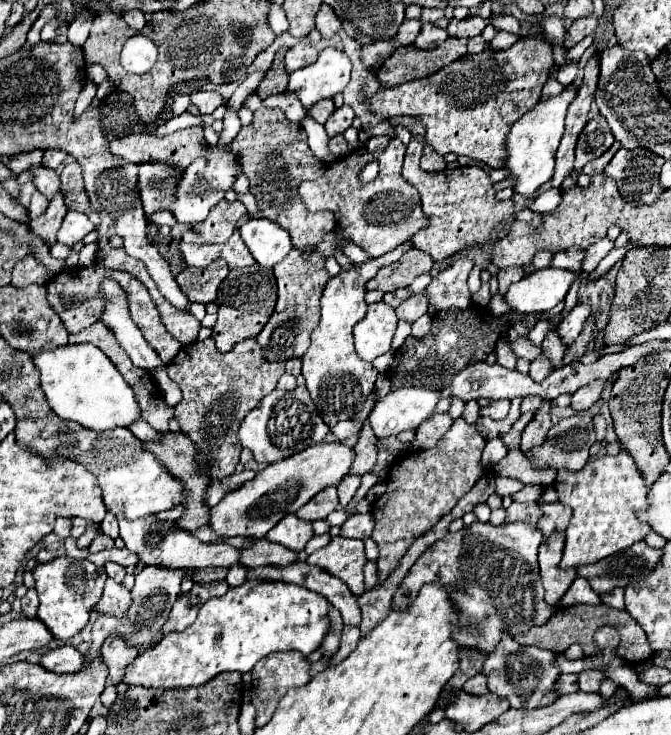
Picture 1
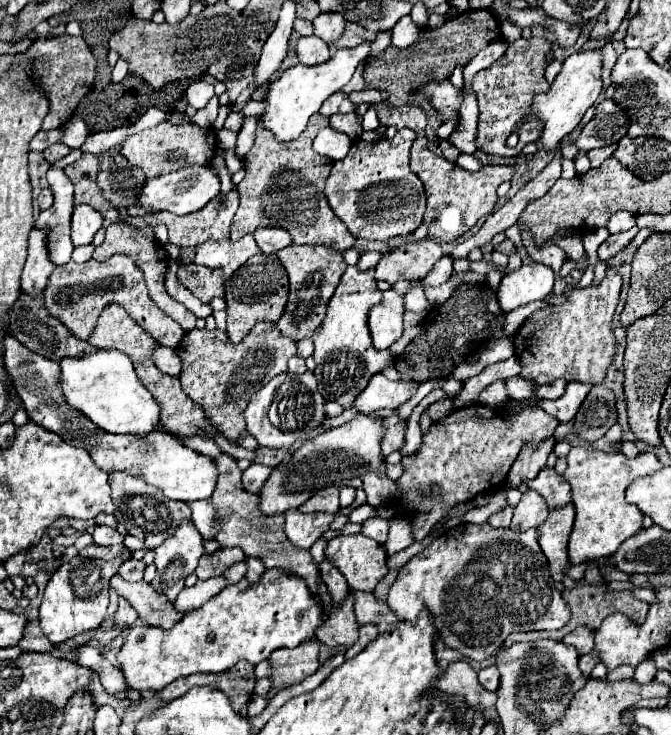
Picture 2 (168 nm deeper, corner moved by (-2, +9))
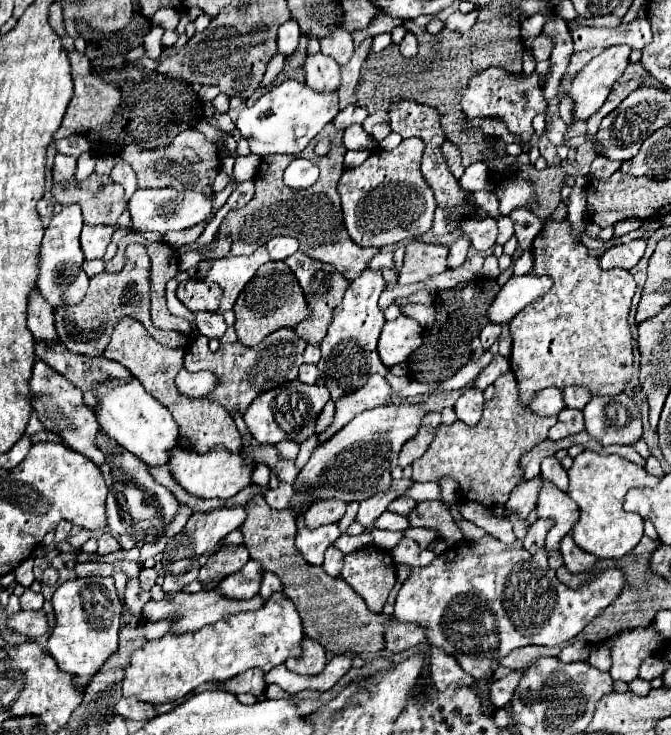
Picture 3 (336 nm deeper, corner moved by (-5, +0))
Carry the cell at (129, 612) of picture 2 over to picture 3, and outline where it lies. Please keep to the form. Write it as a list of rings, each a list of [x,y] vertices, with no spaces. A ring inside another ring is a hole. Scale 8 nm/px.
[[[133,578],[133,580],[127,582],[127,588],[125,588],[125,604],[131,608],[131,612],[133,612],[135,616],[141,614],[143,606],[145,606],[149,600],[151,600],[151,594],[145,592],[145,590],[141,590],[139,578]]]

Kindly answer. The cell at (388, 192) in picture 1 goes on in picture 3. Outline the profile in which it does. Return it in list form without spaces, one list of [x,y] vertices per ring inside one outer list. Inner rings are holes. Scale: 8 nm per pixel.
[[[407,138],[393,150],[373,150],[357,168],[347,168],[339,180],[339,196],[349,236],[359,246],[387,246],[401,240],[415,240],[433,226],[435,198],[421,176],[423,140]]]

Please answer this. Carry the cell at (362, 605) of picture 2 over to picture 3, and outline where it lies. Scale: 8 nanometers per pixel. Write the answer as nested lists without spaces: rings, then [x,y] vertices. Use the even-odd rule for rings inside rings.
[[[395,618],[387,622],[387,634],[385,634],[385,650],[397,654],[403,650],[409,650],[419,644],[429,644],[425,636],[425,626],[421,624],[401,624]]]

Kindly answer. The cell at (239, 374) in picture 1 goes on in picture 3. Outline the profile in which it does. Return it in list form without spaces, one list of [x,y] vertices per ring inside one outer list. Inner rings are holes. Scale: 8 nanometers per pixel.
[[[281,328],[269,334],[255,348],[247,348],[235,342],[235,344],[223,344],[217,352],[209,352],[209,340],[203,336],[197,336],[187,348],[185,368],[189,372],[211,370],[213,374],[217,374],[219,384],[207,398],[219,400],[229,412],[237,410],[243,414],[243,410],[247,410],[247,406],[253,402],[257,394],[275,386],[283,386],[283,382],[291,382],[297,378],[299,366],[303,364],[305,348],[307,348],[307,342],[299,338],[293,328]]]

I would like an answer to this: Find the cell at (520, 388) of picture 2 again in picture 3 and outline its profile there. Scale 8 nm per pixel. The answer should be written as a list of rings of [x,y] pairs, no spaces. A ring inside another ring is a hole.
[[[557,388],[541,390],[541,392],[535,396],[535,402],[531,402],[529,408],[531,408],[535,414],[541,414],[541,416],[557,416],[557,414],[565,408],[563,392],[557,390]]]

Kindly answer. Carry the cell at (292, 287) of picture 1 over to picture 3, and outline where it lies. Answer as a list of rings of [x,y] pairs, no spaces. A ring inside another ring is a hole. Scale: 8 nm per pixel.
[[[295,252],[295,254],[289,256],[285,262],[291,266],[293,274],[297,276],[297,280],[299,280],[299,284],[301,284],[301,288],[303,288],[303,294],[305,294],[305,298],[307,298],[311,310],[313,310],[311,318],[303,320],[303,322],[295,328],[295,332],[299,334],[299,338],[305,338],[307,344],[319,344],[319,342],[325,338],[325,334],[327,334],[327,326],[331,324],[333,310],[335,310],[337,304],[343,300],[343,294],[345,294],[349,282],[347,282],[331,264],[323,264],[323,262],[319,262],[319,260],[313,260],[313,258],[305,256],[303,252]]]

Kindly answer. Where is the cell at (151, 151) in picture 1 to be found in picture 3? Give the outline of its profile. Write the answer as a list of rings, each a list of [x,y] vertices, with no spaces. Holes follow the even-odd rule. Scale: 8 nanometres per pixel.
[[[183,130],[181,134],[177,134],[177,138],[159,150],[141,150],[135,144],[131,144],[129,148],[125,148],[121,152],[121,158],[131,164],[131,168],[137,174],[139,186],[141,188],[175,188],[175,190],[197,190],[201,194],[213,196],[213,180],[217,176],[217,170],[221,166],[219,160],[219,152],[217,146],[213,142],[209,142],[201,132],[197,130]],[[183,148],[191,148],[197,152],[197,156],[201,158],[201,162],[191,164],[189,160],[183,158]]]

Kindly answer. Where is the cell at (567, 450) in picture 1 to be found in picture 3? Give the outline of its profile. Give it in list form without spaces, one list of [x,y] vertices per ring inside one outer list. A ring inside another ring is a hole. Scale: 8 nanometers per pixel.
[[[593,396],[585,406],[585,430],[603,446],[635,444],[643,438],[641,410],[633,396]]]

